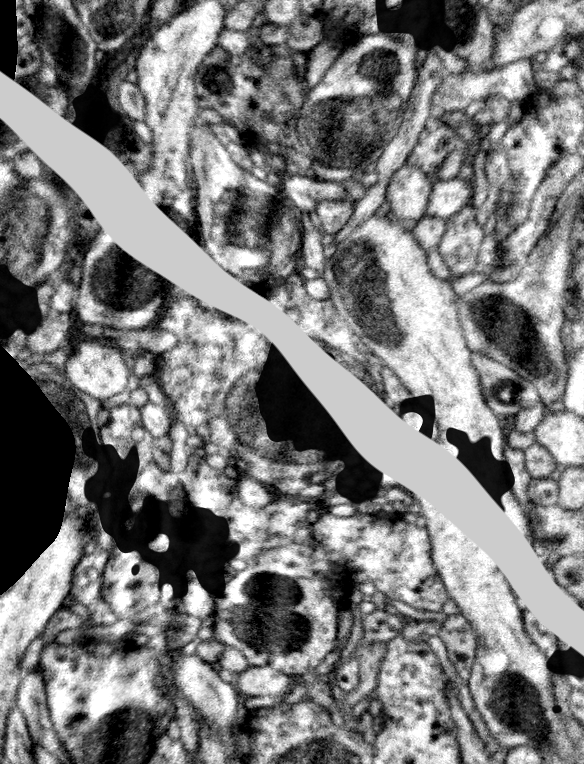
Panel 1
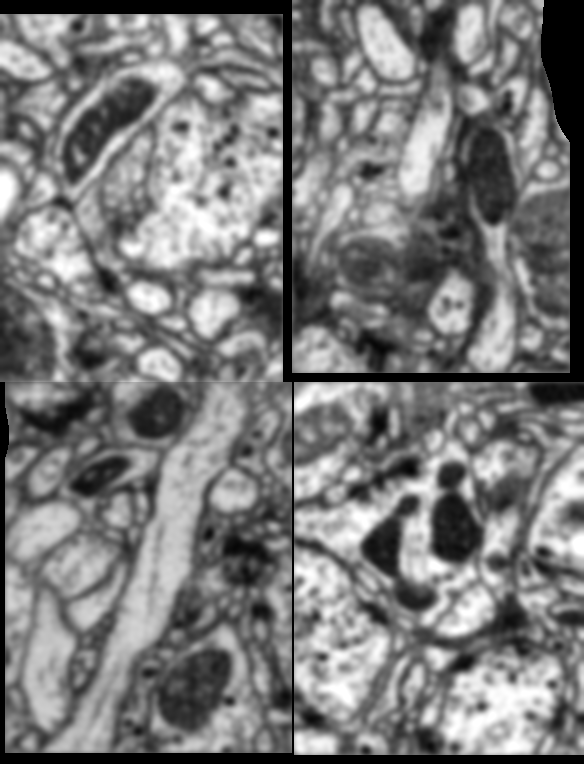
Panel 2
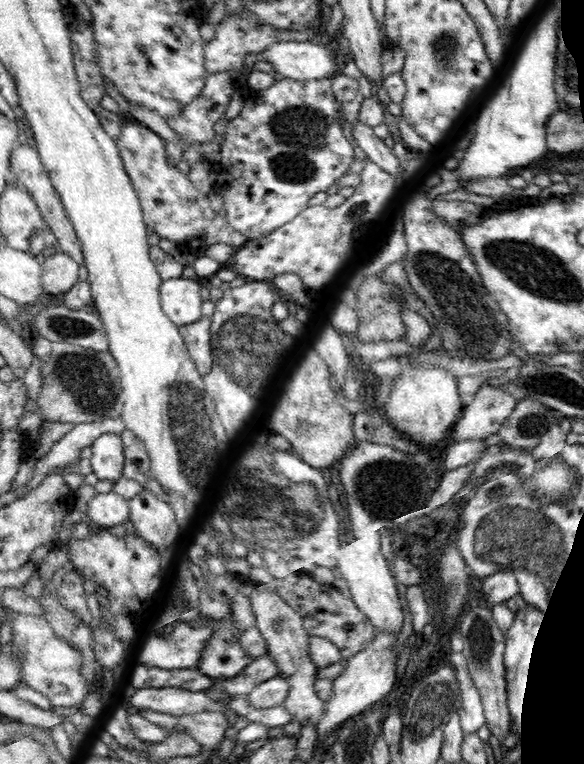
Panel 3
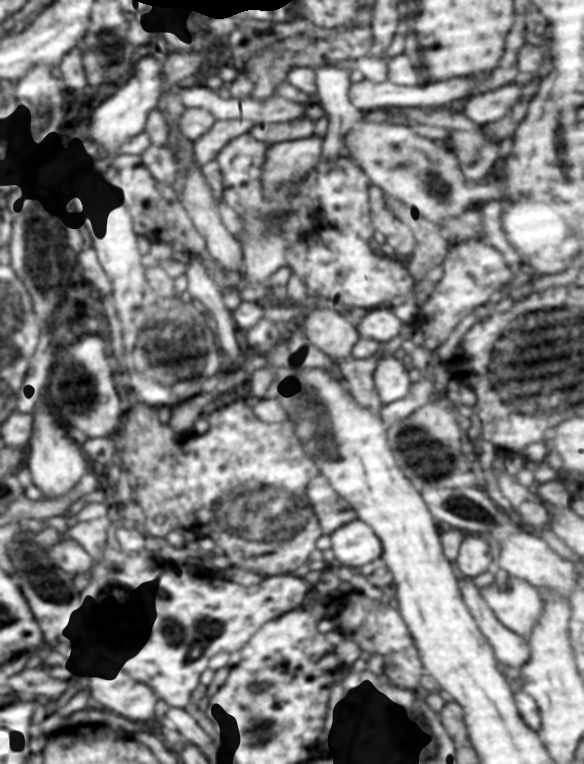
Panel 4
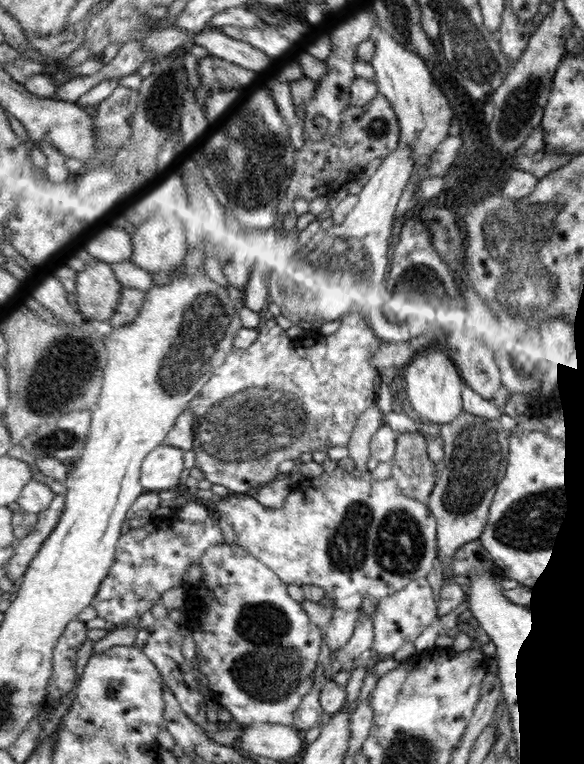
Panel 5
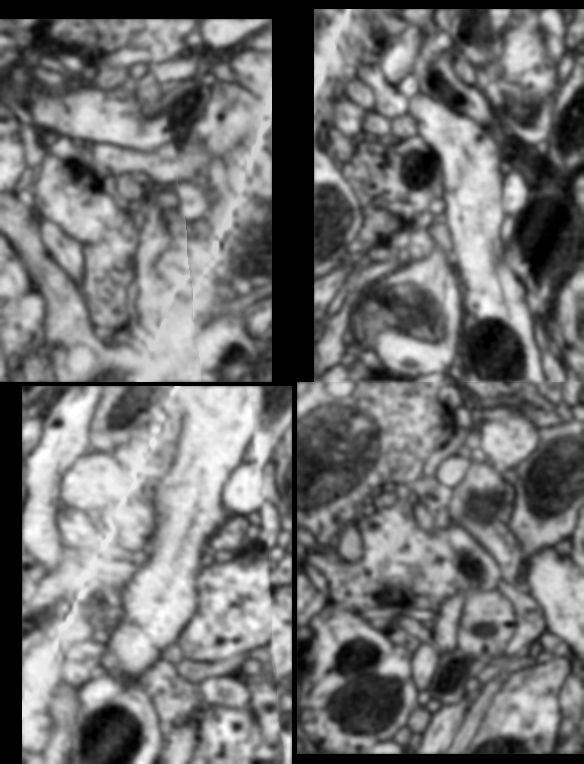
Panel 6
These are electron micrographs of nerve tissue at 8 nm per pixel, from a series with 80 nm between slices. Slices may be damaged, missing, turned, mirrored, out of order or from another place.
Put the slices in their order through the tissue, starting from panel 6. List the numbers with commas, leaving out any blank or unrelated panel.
6, 1, 5, 3, 4, 2

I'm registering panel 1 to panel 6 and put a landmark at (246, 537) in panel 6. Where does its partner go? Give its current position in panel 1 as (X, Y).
(388, 504)

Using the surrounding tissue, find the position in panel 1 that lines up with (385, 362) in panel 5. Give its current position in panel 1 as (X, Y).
(148, 340)

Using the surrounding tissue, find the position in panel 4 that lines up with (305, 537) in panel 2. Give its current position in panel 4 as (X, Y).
(288, 603)

